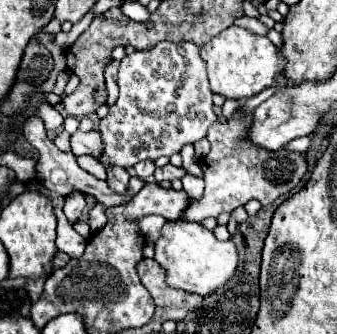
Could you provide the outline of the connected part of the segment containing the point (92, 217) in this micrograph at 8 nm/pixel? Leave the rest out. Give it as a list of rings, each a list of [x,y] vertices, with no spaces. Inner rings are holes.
[[[95,205],[91,211],[89,211],[89,227],[91,231],[99,231],[103,229],[103,225],[107,223],[107,215],[105,215],[105,207],[103,205]]]

